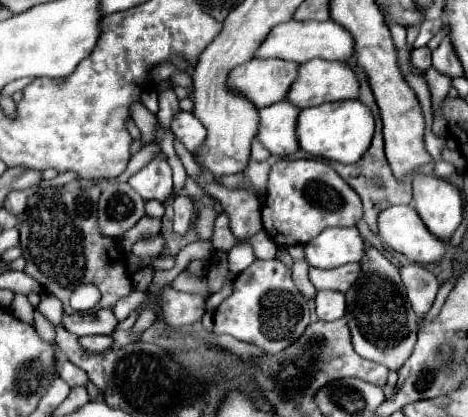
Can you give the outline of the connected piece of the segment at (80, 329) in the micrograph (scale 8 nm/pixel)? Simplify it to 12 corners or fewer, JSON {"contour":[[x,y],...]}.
{"contour":[[107,309],[63,315],[61,325],[77,337],[109,335],[117,317]]}

